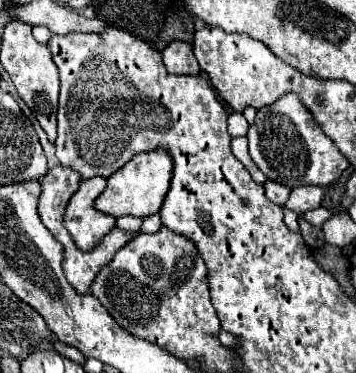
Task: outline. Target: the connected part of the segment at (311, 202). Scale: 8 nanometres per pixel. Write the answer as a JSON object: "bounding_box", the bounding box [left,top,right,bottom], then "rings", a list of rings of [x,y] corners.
{"bounding_box":[284,185,326,215],"rings":[[[314,185],[296,187],[296,189],[292,189],[290,199],[286,201],[284,207],[300,215],[300,213],[304,213],[304,211],[310,211],[310,209],[320,207],[320,203],[322,203],[322,199],[324,199],[324,193],[326,193],[324,187],[314,187]]]}

